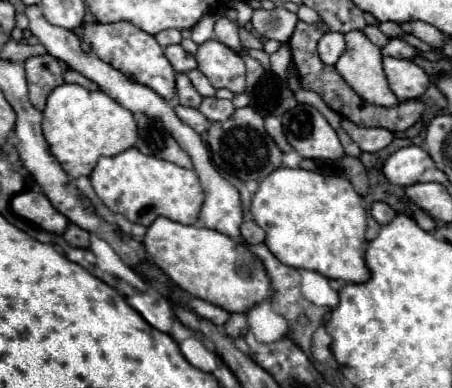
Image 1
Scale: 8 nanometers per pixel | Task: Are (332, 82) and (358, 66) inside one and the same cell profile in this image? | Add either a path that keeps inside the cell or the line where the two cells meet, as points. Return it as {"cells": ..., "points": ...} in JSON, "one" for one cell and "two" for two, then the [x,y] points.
{"cells":"two","points":[[334,66],[336,73],[366,103],[382,107],[393,107],[399,102]]}

